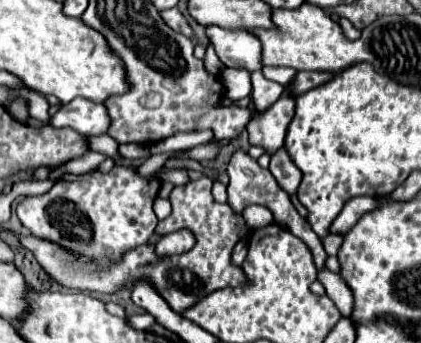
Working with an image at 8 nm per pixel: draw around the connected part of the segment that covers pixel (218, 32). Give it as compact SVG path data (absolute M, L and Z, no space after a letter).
M217 25L205 27L209 43L225 67L255 71L261 69L261 43L247 31L229 31Z

